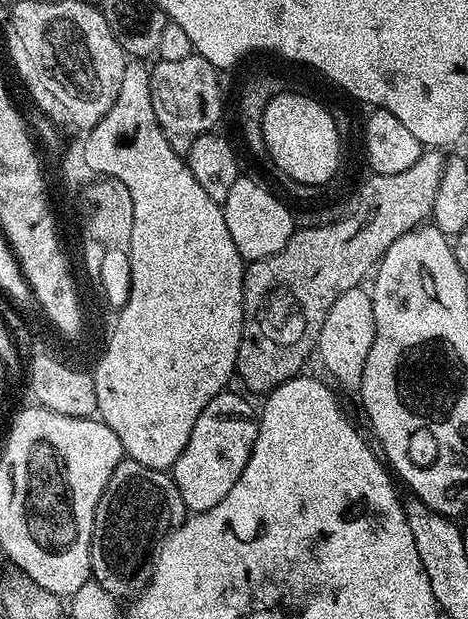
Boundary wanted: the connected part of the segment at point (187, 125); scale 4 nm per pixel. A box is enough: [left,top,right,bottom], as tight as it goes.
[150,54,223,156]

